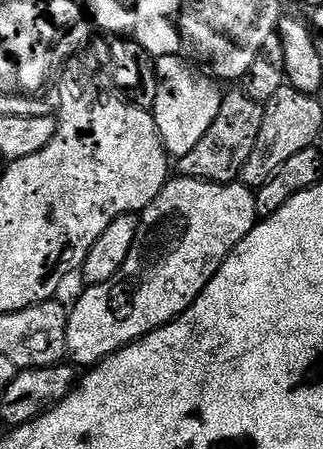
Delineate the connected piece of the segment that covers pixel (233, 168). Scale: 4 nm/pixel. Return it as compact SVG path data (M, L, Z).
M233 87L224 94L219 107L219 115L215 115L215 123L199 139L195 151L176 158L175 169L180 176L191 179L214 181L220 185L236 182L240 178L247 159L251 159L251 151L255 147L255 139L259 139L259 127L263 127L265 106L262 102L251 99L244 88Z

